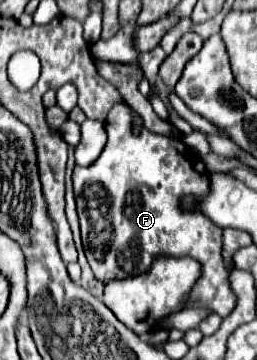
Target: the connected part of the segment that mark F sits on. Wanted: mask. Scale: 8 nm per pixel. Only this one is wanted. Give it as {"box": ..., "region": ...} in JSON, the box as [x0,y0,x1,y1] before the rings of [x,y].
{"box":[73,102,237,318],"region":[[[123,102],[111,108],[105,120],[105,128],[109,128],[109,142],[101,156],[91,166],[75,166],[73,170],[73,188],[81,222],[83,248],[95,278],[101,282],[111,282],[115,278],[143,274],[149,270],[155,256],[191,256],[201,264],[203,274],[201,280],[197,280],[197,288],[193,288],[193,304],[189,306],[205,306],[221,318],[229,316],[237,304],[237,296],[229,286],[229,266],[221,256],[223,230],[211,224],[211,220],[203,218],[199,212],[183,212],[179,206],[181,196],[205,194],[209,190],[209,172],[203,160],[197,154],[189,154],[189,146],[175,138],[153,134],[147,128],[141,128],[141,132],[135,134],[131,108]]]}

